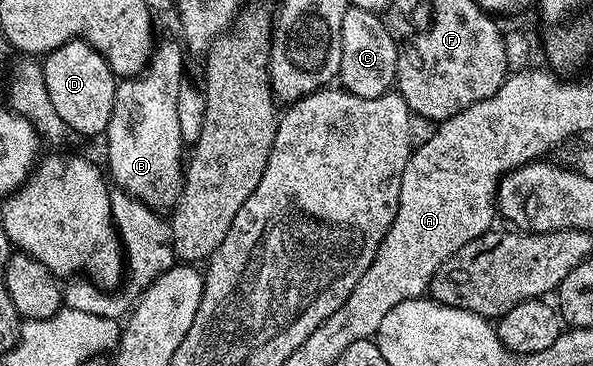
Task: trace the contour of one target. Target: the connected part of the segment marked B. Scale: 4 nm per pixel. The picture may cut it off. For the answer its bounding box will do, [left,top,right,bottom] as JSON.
[106,41,186,208]

